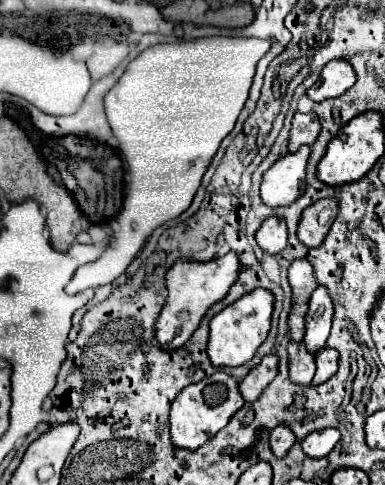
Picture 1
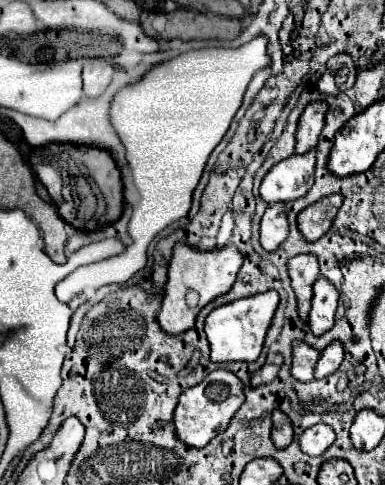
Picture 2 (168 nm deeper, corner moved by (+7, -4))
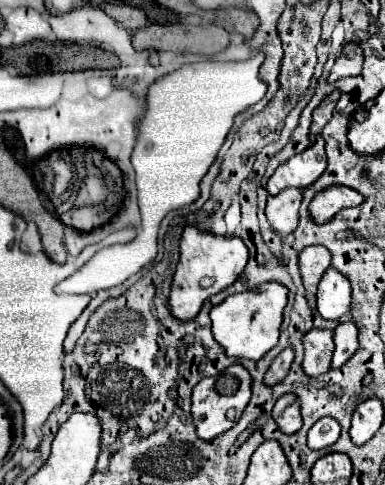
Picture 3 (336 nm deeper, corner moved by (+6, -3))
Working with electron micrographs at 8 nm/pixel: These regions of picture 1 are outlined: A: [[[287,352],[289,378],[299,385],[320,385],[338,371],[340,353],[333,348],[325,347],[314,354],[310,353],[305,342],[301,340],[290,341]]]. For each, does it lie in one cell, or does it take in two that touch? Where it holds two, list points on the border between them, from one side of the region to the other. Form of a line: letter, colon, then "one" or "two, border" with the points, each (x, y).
A: two, border (316, 354), (315, 371), (310, 384)

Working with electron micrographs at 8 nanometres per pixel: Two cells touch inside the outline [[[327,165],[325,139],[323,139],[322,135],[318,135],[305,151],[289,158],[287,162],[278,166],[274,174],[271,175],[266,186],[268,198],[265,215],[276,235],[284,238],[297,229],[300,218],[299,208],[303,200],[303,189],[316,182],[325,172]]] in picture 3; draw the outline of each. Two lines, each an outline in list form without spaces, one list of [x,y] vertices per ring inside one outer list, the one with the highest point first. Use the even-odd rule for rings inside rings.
[[[316,136],[309,147],[278,166],[268,180],[268,195],[276,196],[289,188],[305,189],[316,182],[328,165],[325,139]]]
[[[289,188],[276,196],[268,195],[265,215],[272,231],[284,238],[297,229],[303,189]]]

